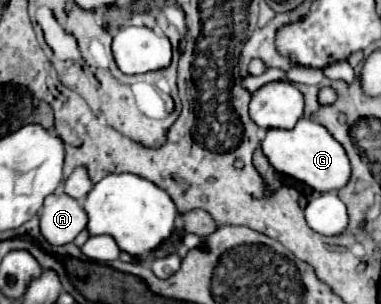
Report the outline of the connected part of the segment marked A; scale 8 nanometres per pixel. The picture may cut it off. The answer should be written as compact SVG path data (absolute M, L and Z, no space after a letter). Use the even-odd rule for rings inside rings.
M58 192L44 200L40 230L50 244L64 246L72 242L86 228L86 222L88 216L84 214L84 208L74 198L68 198L68 194Z

